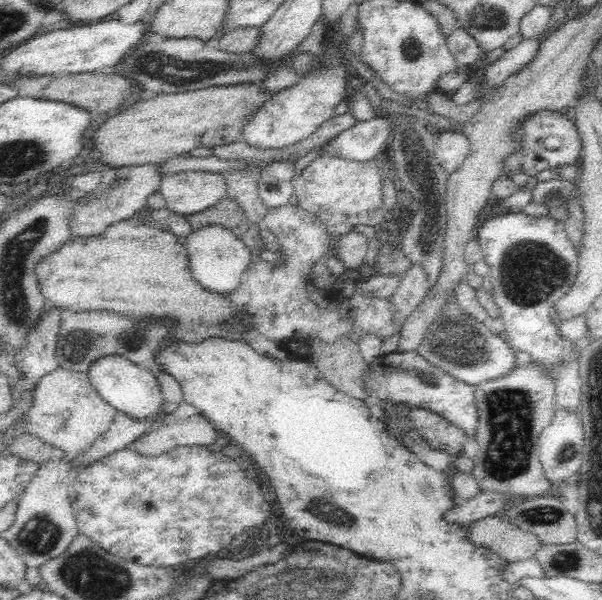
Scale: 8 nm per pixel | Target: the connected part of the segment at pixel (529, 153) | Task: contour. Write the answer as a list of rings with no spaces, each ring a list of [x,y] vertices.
[[[550,110],[537,112],[517,125],[513,130],[513,141],[517,141],[521,147],[502,161],[503,176],[526,173],[530,177],[535,177],[549,168],[579,165],[580,153],[583,149],[573,115],[571,113],[563,115],[560,112],[550,112]]]

